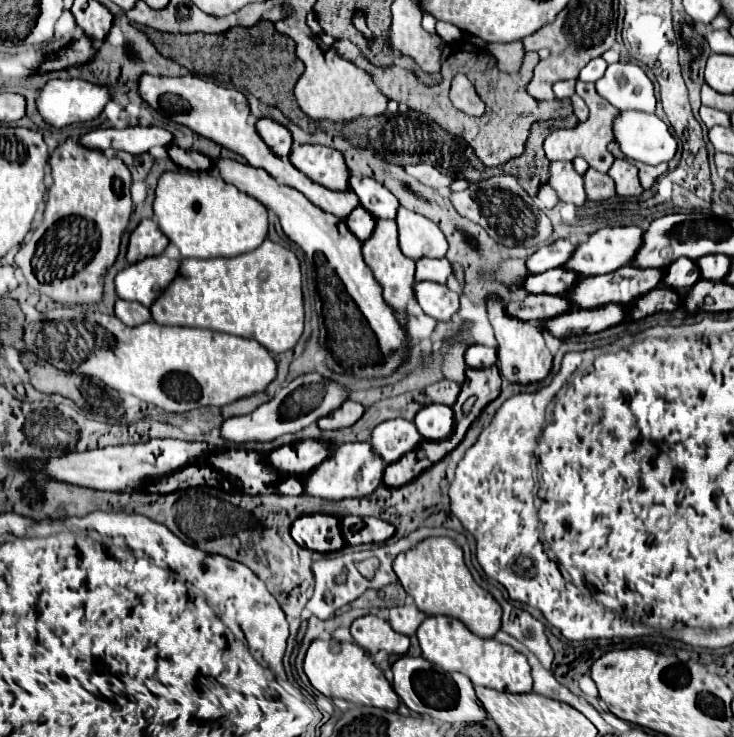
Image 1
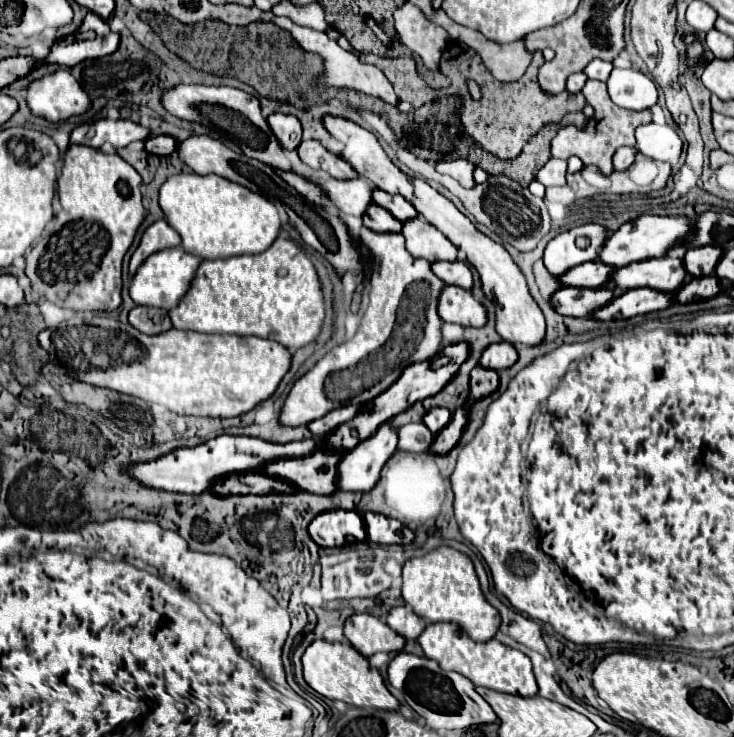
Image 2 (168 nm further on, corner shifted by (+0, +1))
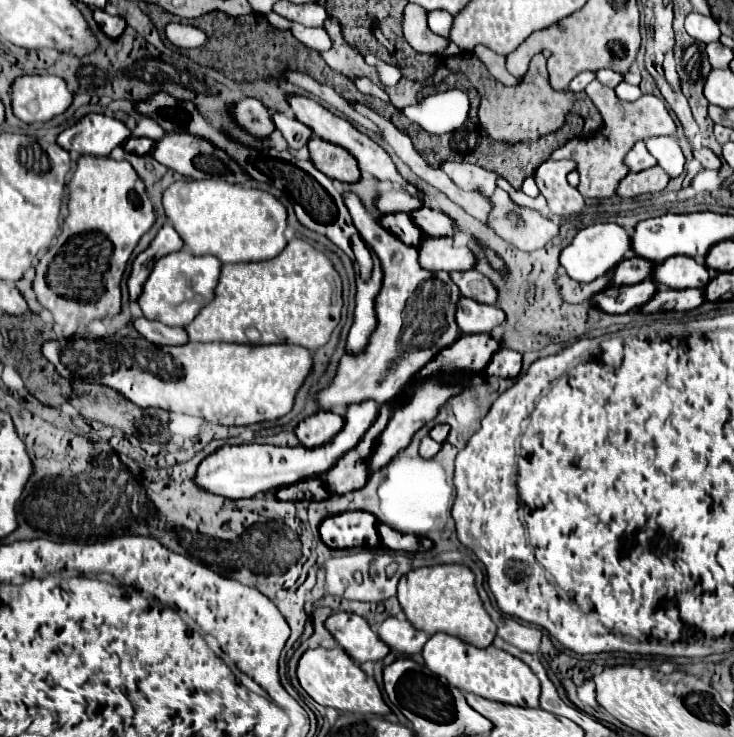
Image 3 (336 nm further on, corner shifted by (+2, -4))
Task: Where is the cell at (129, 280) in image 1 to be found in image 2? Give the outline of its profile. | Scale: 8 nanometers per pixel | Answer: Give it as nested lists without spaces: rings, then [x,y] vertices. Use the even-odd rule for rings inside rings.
[[[168,248],[152,254],[136,272],[130,286],[130,296],[140,306],[154,306],[162,310],[172,310],[180,304],[180,298],[184,298],[184,292],[188,292],[188,286],[192,284],[192,278],[196,276],[196,270],[200,266],[200,258],[184,252],[182,248]]]

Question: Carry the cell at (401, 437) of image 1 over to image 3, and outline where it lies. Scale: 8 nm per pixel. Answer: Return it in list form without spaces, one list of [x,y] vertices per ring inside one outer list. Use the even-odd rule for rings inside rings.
[[[424,437],[424,439],[420,441],[420,447],[418,447],[420,457],[430,459],[430,457],[434,457],[438,451],[440,451],[440,445],[438,445],[438,443],[436,443],[432,437]]]

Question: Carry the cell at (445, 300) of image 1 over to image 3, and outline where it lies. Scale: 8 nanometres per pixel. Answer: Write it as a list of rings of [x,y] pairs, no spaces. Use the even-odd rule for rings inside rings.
[[[460,297],[456,305],[456,323],[462,333],[490,333],[504,321],[502,309]]]

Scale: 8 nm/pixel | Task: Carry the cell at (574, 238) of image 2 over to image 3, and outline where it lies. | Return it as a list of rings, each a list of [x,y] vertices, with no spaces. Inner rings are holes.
[[[616,223],[590,225],[586,229],[578,231],[576,237],[572,239],[572,243],[562,249],[558,263],[566,271],[568,277],[572,277],[576,281],[592,281],[596,277],[606,275],[606,271],[610,271],[610,267],[614,267],[614,263],[618,263],[618,259],[624,259],[628,255],[628,251],[630,251],[630,237],[626,235],[626,231],[622,227],[618,227]]]

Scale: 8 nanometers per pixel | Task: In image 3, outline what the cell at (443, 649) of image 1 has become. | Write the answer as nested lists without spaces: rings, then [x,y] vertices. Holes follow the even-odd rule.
[[[434,633],[426,641],[422,649],[422,657],[426,667],[434,671],[434,675],[444,677],[448,683],[456,685],[464,693],[476,693],[484,699],[502,701],[520,707],[538,707],[538,697],[540,697],[538,677],[530,671],[526,663],[522,663],[520,659],[512,657],[502,649],[496,649],[492,645],[486,649],[476,649],[448,633]]]

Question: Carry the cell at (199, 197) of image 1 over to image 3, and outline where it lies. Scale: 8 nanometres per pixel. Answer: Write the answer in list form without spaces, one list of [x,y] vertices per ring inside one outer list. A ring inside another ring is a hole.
[[[180,179],[172,183],[164,195],[162,205],[168,221],[182,237],[186,249],[194,255],[214,255],[222,263],[236,261],[262,261],[278,255],[286,247],[284,229],[286,229],[286,209],[284,205],[266,191],[238,187],[226,181],[196,181],[196,179]]]

